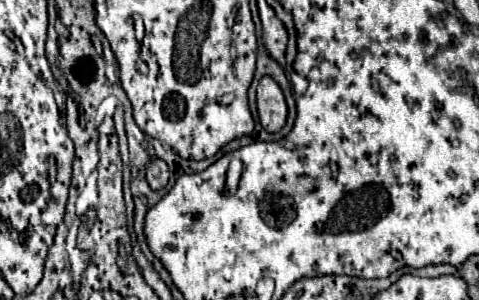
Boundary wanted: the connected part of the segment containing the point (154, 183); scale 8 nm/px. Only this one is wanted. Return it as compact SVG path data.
M154 160L154 162L150 162L148 168L146 168L146 180L148 180L148 186L150 186L152 190L164 188L164 186L168 184L168 176L170 176L168 166L166 166L166 162L162 162L162 160Z

